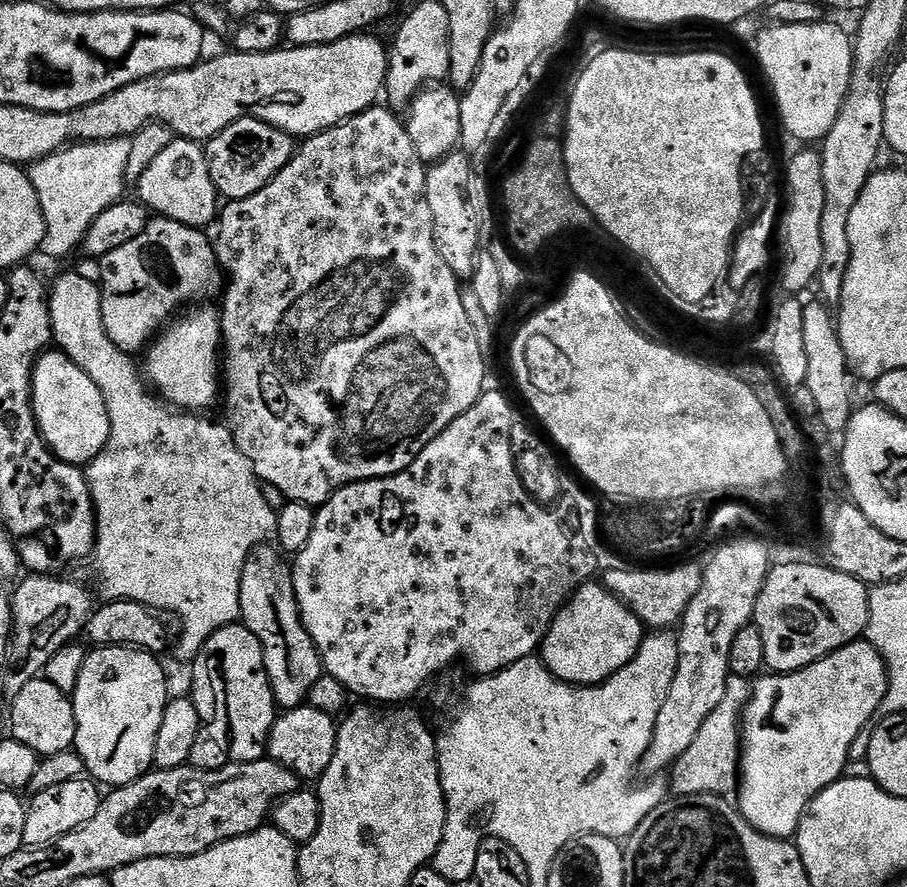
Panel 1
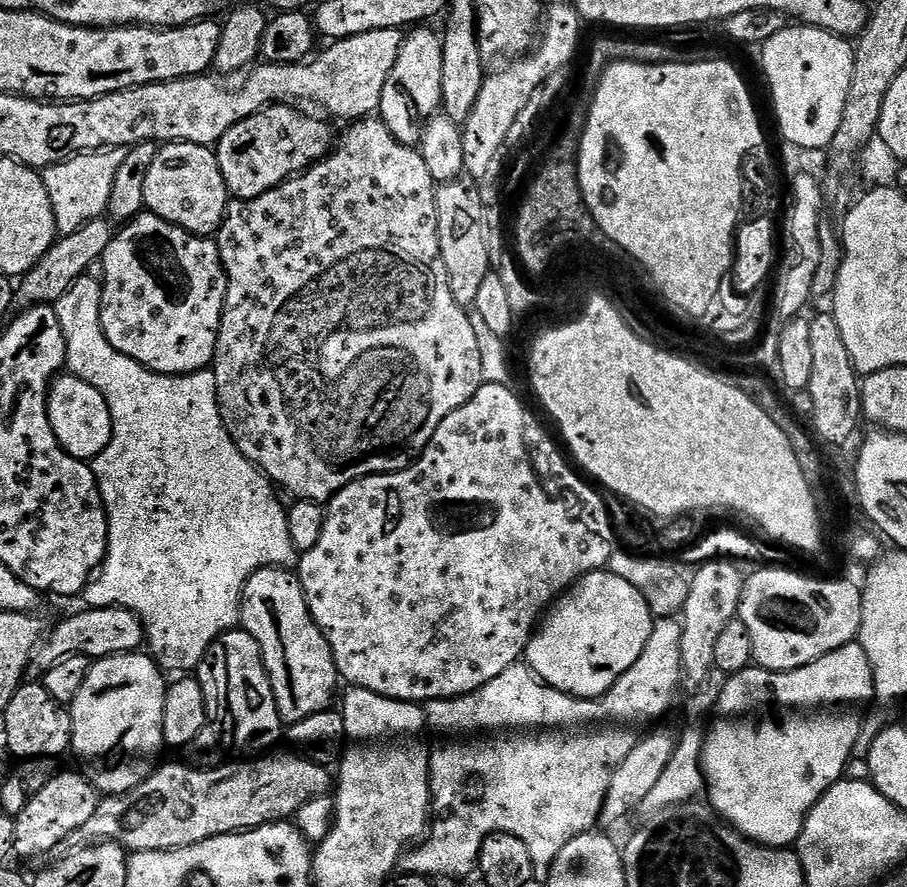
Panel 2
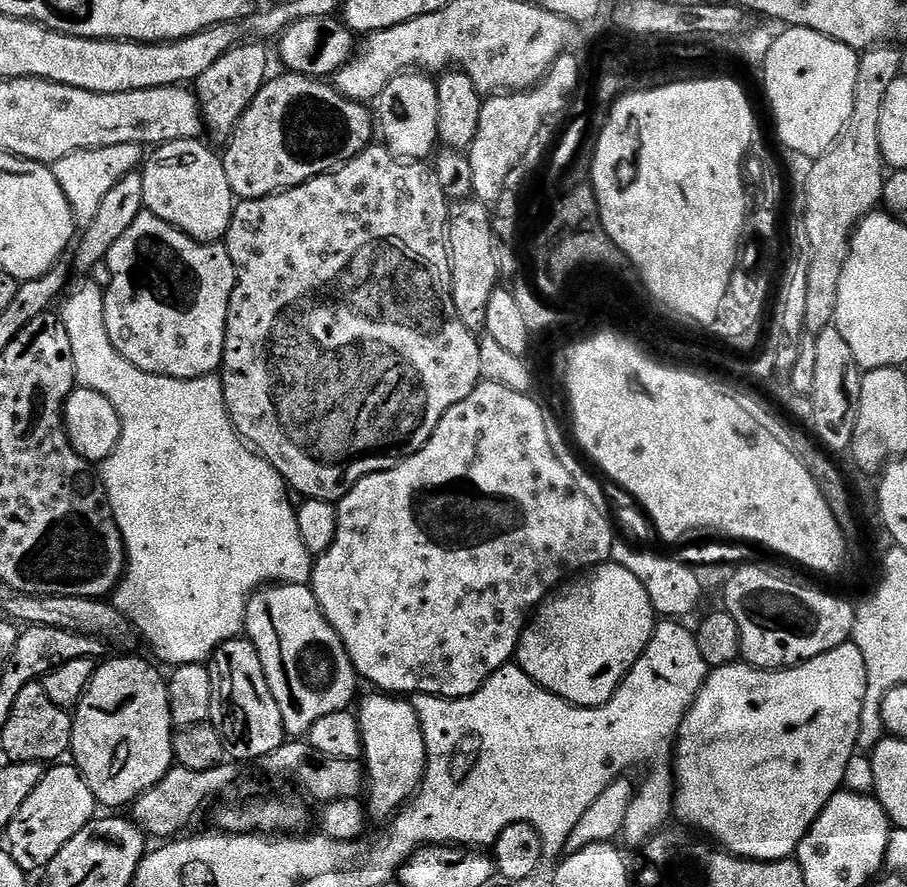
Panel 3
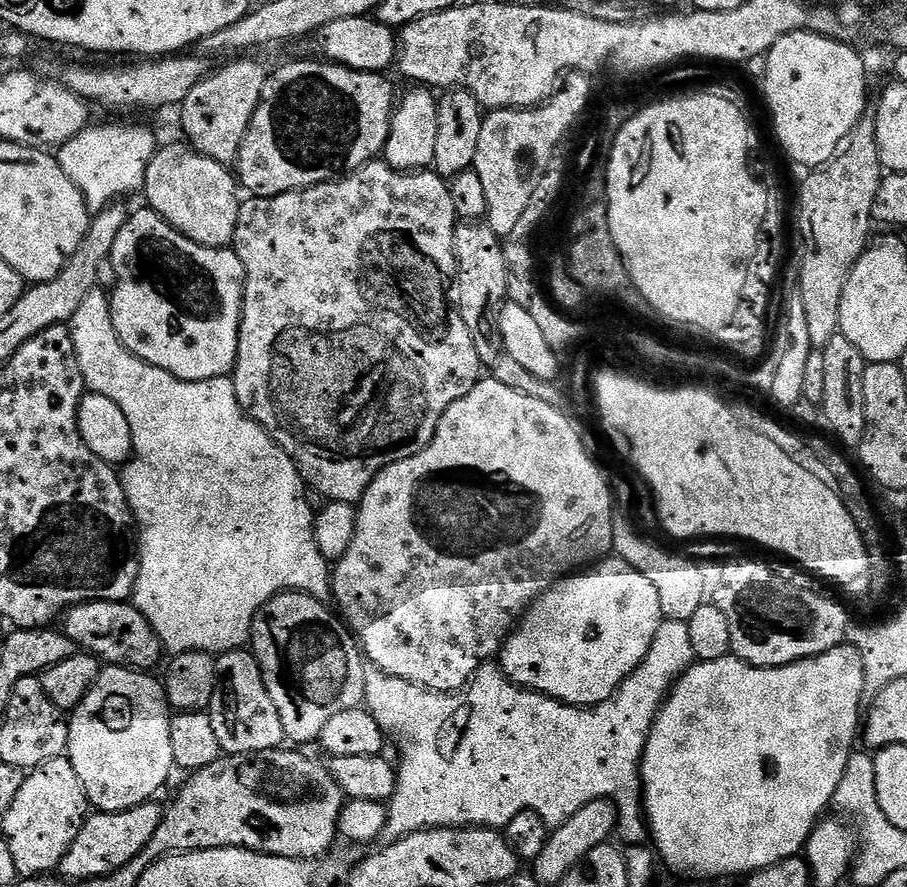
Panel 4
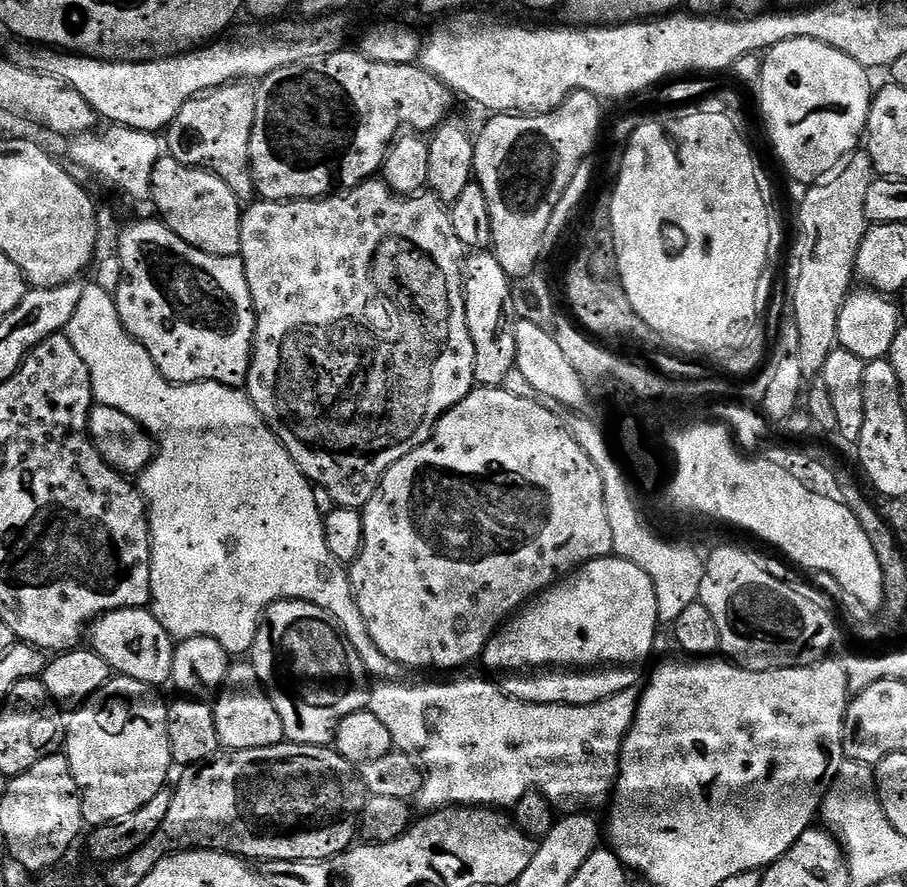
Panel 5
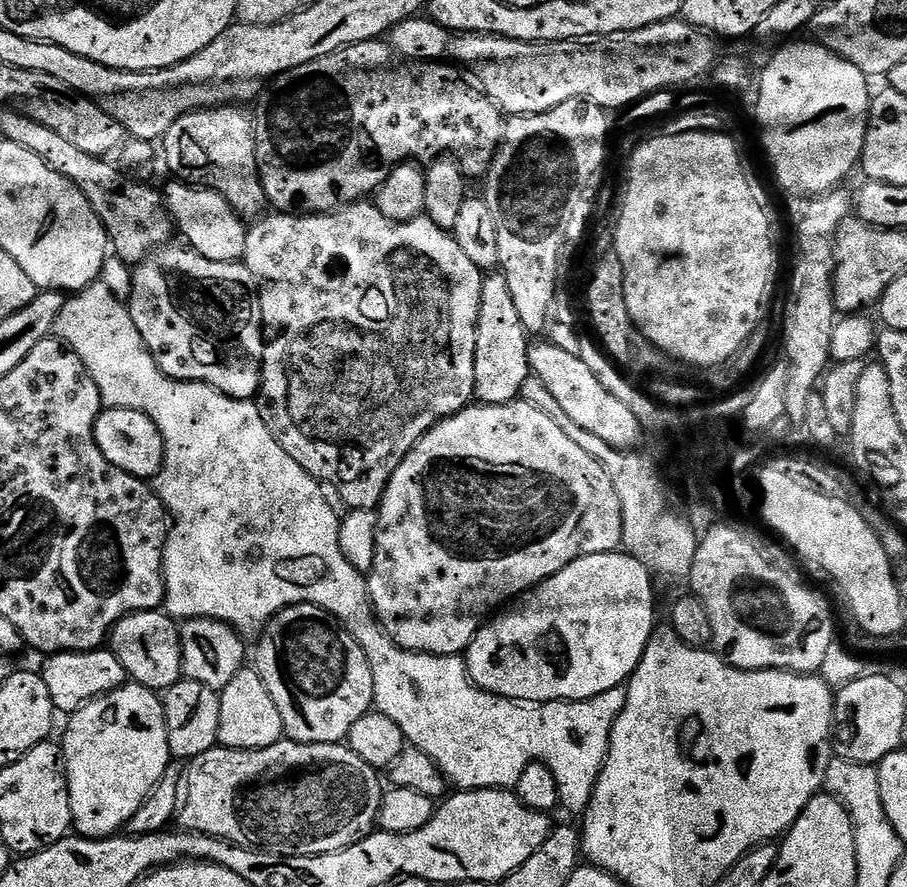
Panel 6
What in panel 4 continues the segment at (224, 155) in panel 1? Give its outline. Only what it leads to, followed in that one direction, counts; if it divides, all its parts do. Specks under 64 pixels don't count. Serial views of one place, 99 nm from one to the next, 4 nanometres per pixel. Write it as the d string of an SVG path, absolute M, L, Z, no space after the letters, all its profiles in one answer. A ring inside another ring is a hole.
M323 59L316 60L296 60L293 64L288 64L285 68L280 68L275 73L269 75L266 86L262 86L262 98L254 110L254 118L246 130L246 138L240 147L240 153L234 165L235 175L238 177L238 184L245 193L252 196L281 196L293 190L303 190L313 188L319 184L329 183L341 176L347 176L349 172L358 170L362 165L369 164L383 153L390 126L392 125L392 114L394 111L394 96L392 100L392 84L387 79L387 75L378 72L359 72L350 70L341 64L329 64Z

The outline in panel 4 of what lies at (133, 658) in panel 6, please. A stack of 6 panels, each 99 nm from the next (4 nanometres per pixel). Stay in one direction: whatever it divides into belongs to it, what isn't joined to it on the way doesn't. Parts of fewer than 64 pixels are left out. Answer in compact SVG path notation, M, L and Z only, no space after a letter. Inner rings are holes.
M91 600L85 604L73 604L62 617L62 631L67 640L76 644L77 649L95 656L105 665L117 668L152 670L160 660L160 652L162 653L160 639L158 634L154 634L150 622L146 622L146 618L137 610L135 604L123 600Z

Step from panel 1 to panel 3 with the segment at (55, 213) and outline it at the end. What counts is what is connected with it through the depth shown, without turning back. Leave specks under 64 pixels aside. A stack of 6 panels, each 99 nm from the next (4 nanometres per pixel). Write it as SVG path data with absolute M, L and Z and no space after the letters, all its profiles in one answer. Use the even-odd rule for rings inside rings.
M123 144L122 146L106 146L98 150L75 152L58 163L51 165L54 178L58 178L58 186L62 186L62 194L66 194L66 202L70 202L70 210L74 214L77 225L87 226L94 222L98 209L106 198L107 192L126 174L137 171L142 164L141 145Z

